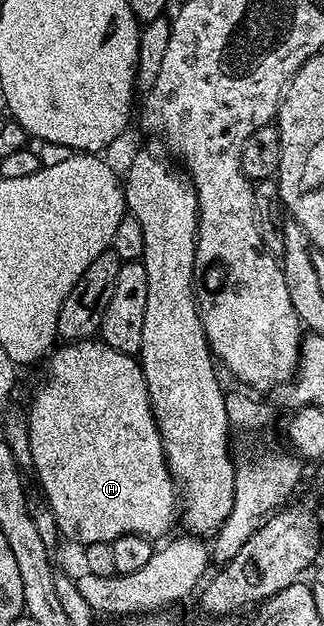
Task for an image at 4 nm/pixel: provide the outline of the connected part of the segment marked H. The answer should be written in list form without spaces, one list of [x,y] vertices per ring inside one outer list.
[[[100,339],[89,341],[71,341],[57,346],[45,358],[46,382],[34,393],[34,402],[30,405],[30,417],[28,416],[28,428],[30,431],[30,454],[32,455],[32,472],[38,476],[42,484],[41,496],[54,512],[54,518],[58,524],[58,532],[63,538],[70,541],[79,541],[79,546],[85,547],[92,543],[111,542],[120,535],[135,533],[141,537],[151,539],[165,538],[180,513],[180,494],[175,486],[173,477],[170,476],[170,468],[166,466],[164,447],[160,439],[160,431],[156,427],[156,419],[150,410],[148,399],[148,387],[144,383],[142,366],[137,356],[129,353],[121,353],[112,347],[108,347]]]

